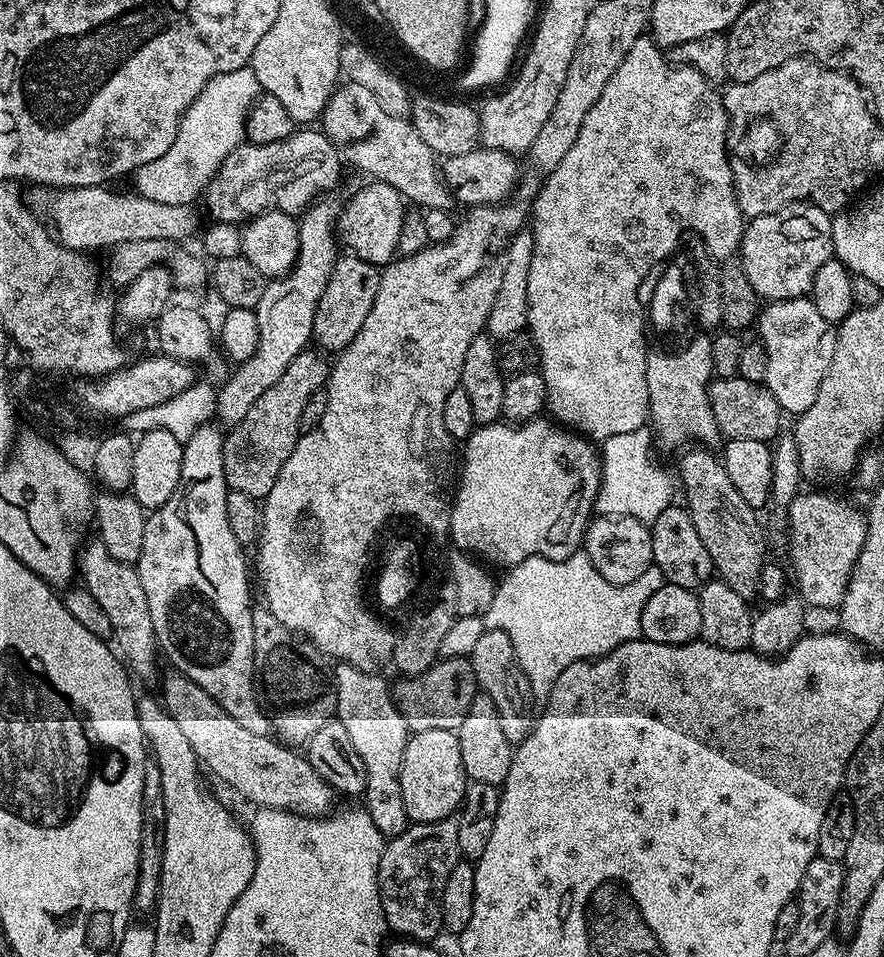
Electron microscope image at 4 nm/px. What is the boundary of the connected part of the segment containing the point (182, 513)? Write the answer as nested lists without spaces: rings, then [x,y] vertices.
[[[209,422],[199,428],[194,438],[183,441],[182,478],[178,478],[178,486],[167,502],[148,516],[142,554],[134,567],[138,578],[142,578],[142,590],[146,590],[156,643],[159,651],[168,655],[171,667],[202,686],[202,690],[206,690],[230,718],[246,726],[250,734],[266,736],[270,732],[270,720],[260,709],[261,701],[254,687],[256,655],[252,629],[254,601],[248,589],[250,564],[244,561],[245,549],[238,538],[234,538],[234,530],[230,530],[226,519],[226,498],[230,489],[222,466],[224,436],[219,430],[215,423]]]

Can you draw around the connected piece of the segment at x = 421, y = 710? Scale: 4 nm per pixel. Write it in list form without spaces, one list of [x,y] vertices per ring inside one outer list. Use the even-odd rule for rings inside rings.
[[[446,656],[437,659],[436,663],[430,666],[430,670],[417,676],[400,678],[400,681],[391,689],[391,694],[412,732],[458,730],[462,726],[462,718],[466,718],[466,714],[470,710],[470,702],[474,702],[474,698],[478,695],[472,661],[466,656]]]

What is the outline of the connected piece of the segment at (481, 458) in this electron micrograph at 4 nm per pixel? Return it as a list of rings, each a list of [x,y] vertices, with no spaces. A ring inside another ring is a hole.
[[[537,418],[523,422],[495,422],[477,427],[476,431],[463,441],[462,467],[458,472],[458,483],[451,501],[452,526],[450,537],[455,547],[465,554],[471,554],[481,561],[492,564],[511,566],[521,564],[531,556],[545,556],[548,560],[564,560],[583,545],[584,532],[588,529],[588,521],[596,507],[596,496],[599,494],[601,476],[601,453],[585,437],[553,422],[551,419]]]

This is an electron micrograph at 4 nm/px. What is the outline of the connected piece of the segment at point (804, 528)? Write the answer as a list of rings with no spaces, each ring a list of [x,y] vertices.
[[[801,490],[786,505],[788,512],[788,552],[792,555],[794,588],[809,609],[839,609],[858,554],[866,542],[868,521],[865,513],[824,492]]]

